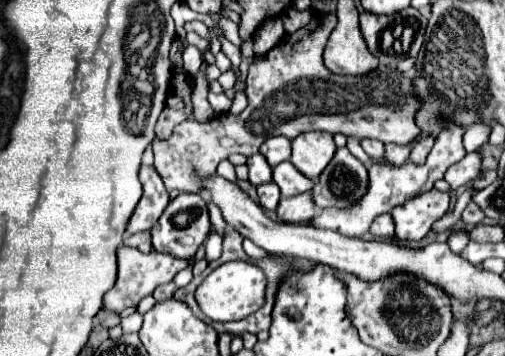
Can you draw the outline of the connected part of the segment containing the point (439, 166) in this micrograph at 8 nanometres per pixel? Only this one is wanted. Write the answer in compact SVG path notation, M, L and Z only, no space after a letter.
M450 125L448 129L444 129L436 137L436 143L434 143L432 151L428 153L424 165L414 165L410 161L406 161L400 167L372 165L368 169L368 193L364 193L364 197L360 197L360 201L356 201L356 205L352 205L348 209L322 209L322 213L312 217L312 221L308 221L308 225L332 229L332 231L344 233L348 237L362 237L364 233L368 233L370 225L374 223L374 219L378 215L390 213L396 205L402 205L404 201L410 201L412 197L418 197L418 195L430 191L438 179L444 179L444 173L448 171L448 167L458 163L466 155L466 151L462 147L462 133L464 133L464 129L456 127L456 125Z

